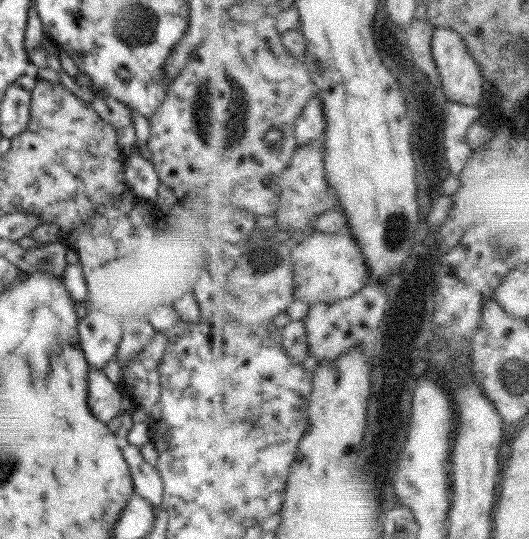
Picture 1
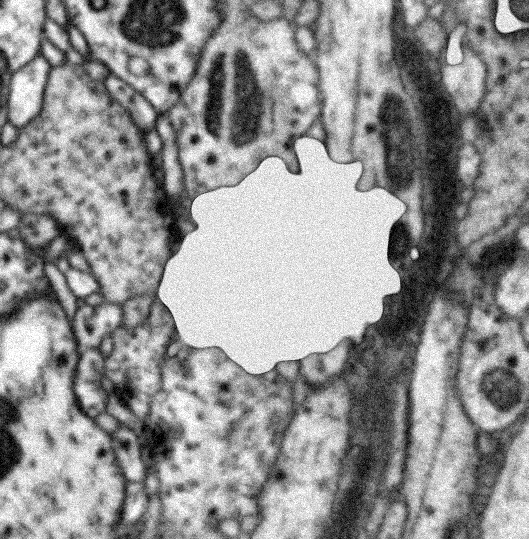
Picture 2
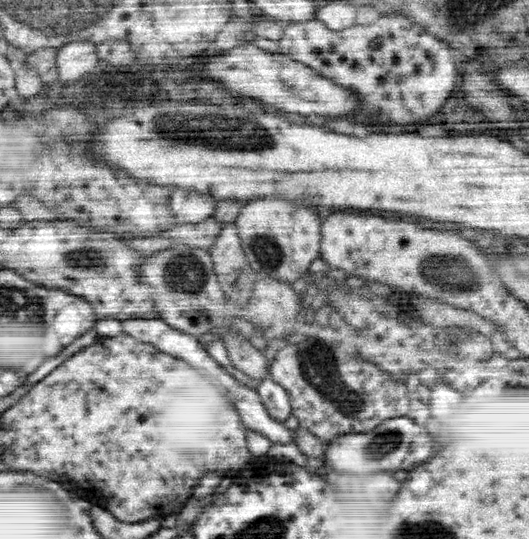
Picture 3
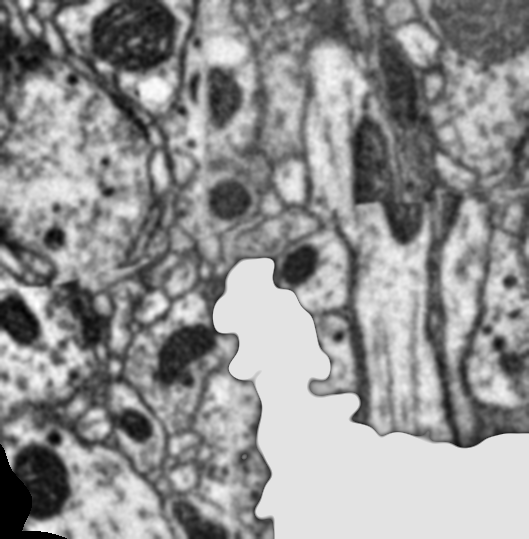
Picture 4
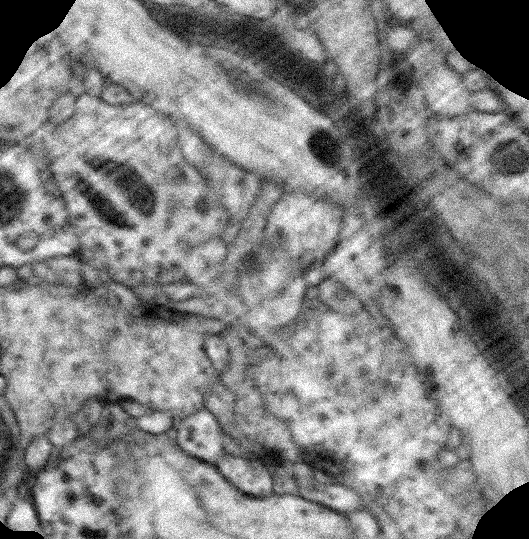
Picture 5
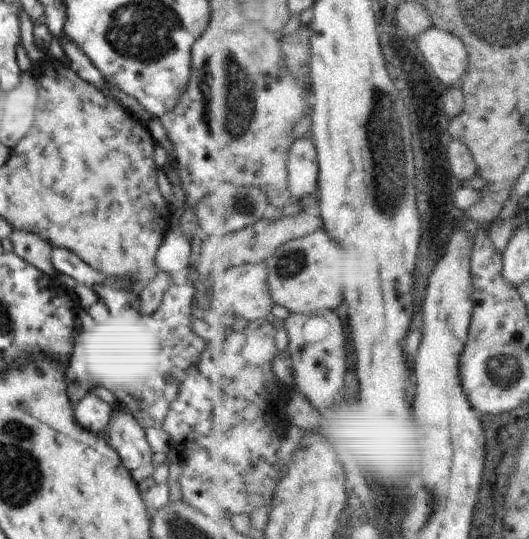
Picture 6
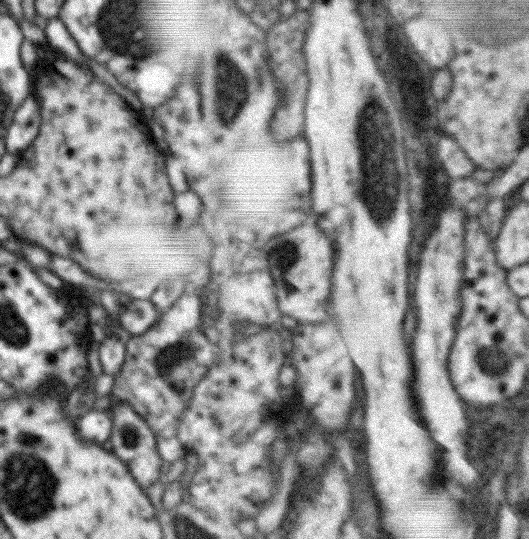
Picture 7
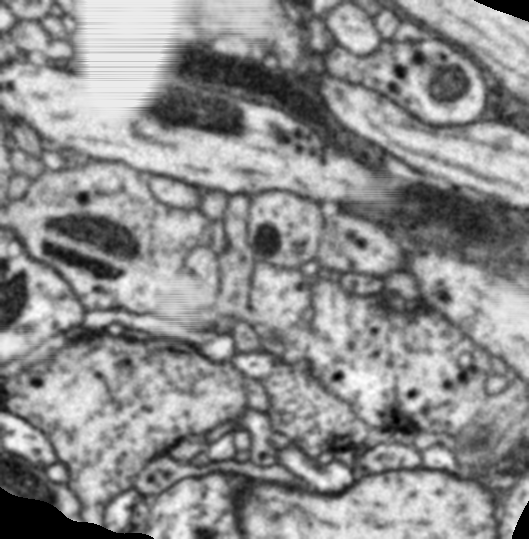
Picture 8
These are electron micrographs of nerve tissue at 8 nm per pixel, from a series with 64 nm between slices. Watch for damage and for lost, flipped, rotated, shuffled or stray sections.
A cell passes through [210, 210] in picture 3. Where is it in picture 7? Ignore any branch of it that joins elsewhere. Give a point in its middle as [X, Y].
[297, 178]

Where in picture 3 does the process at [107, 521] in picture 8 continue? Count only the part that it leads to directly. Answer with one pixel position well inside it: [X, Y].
[112, 530]

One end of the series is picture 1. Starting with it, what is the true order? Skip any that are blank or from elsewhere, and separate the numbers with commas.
1, 5, 2, 8, 6, 7, 4, 3

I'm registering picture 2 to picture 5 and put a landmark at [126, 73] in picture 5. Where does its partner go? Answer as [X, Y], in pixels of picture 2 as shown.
[331, 39]

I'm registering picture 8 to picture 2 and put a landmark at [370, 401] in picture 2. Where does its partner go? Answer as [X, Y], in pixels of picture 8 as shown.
[422, 210]

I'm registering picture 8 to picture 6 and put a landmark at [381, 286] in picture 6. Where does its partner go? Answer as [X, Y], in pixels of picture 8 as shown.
[323, 167]

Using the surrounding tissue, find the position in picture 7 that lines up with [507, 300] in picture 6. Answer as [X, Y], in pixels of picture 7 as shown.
[499, 293]

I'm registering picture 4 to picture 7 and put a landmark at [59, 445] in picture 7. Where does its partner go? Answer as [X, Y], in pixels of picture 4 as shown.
[65, 436]

